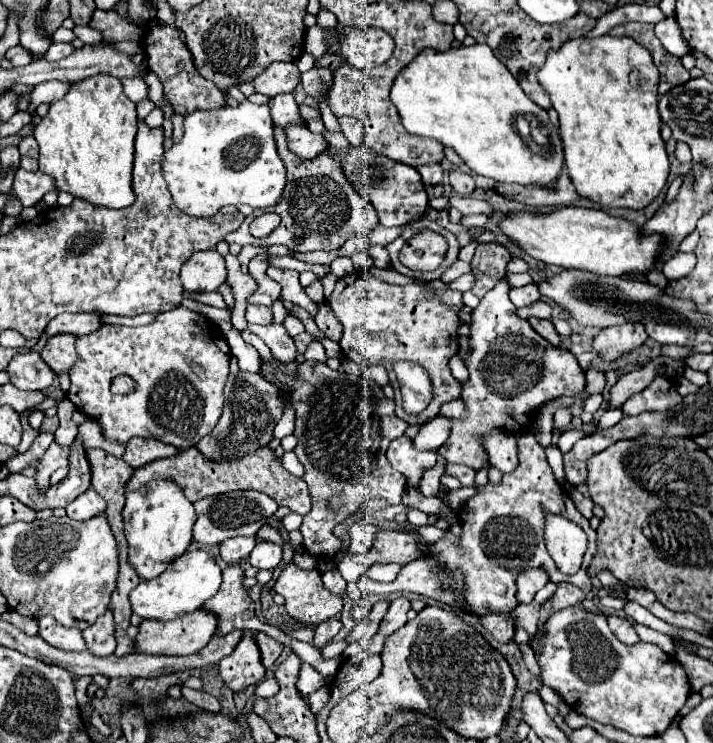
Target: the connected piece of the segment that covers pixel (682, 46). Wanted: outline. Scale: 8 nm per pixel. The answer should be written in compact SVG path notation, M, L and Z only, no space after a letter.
M674 17L662 19L660 23L656 23L654 29L656 29L656 37L660 39L660 43L664 45L664 49L666 49L670 55L682 57L682 55L686 55L686 53L690 51L688 45L684 43L682 35L680 35L680 27L678 27L678 23L676 23Z

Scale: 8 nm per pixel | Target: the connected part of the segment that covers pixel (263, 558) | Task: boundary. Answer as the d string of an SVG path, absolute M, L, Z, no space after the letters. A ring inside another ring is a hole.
M260 541L260 543L256 543L256 547L252 549L248 561L250 561L250 565L256 567L256 569L276 569L278 563L282 561L282 547L276 545L276 543Z

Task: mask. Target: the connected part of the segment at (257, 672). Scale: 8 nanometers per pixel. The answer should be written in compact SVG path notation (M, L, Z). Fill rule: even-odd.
M246 631L232 655L220 661L220 677L234 691L240 693L250 685L258 685L266 677L266 669L260 659L254 633Z

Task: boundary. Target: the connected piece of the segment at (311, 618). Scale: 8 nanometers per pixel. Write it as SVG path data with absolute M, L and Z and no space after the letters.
M290 563L276 579L274 591L286 599L286 613L306 625L318 625L342 611L342 597L328 591L322 583L322 575L316 569L300 569L298 565Z

